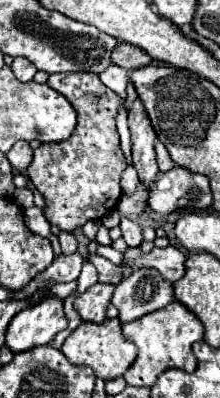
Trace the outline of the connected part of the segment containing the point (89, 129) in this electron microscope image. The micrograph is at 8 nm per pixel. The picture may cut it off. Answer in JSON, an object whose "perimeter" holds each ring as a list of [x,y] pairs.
{"perimeter":[[[57,73],[47,85],[69,99],[79,119],[73,135],[61,143],[43,143],[35,149],[33,161],[27,167],[27,177],[35,183],[45,199],[45,217],[61,231],[73,231],[87,221],[97,221],[115,211],[121,197],[121,173],[127,167],[119,147],[115,127],[119,97],[101,83],[95,73]]]}

